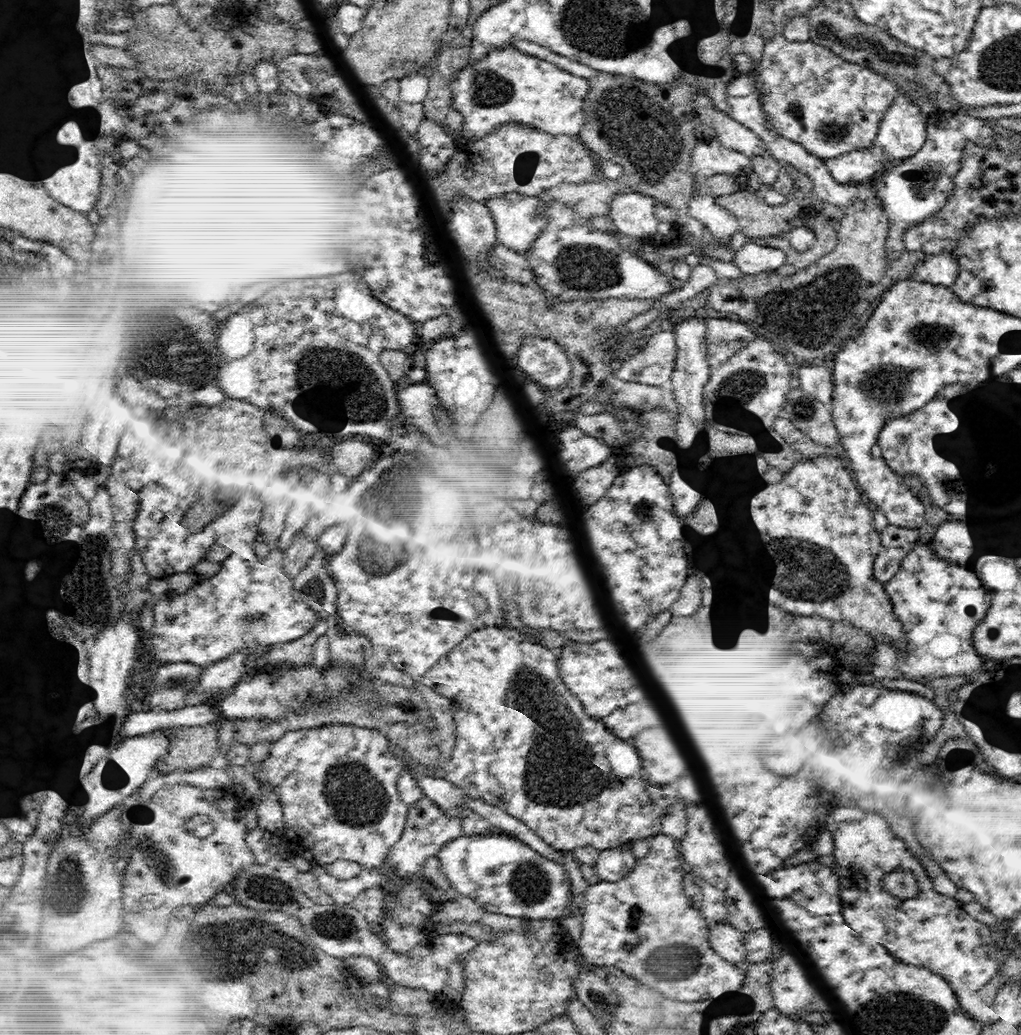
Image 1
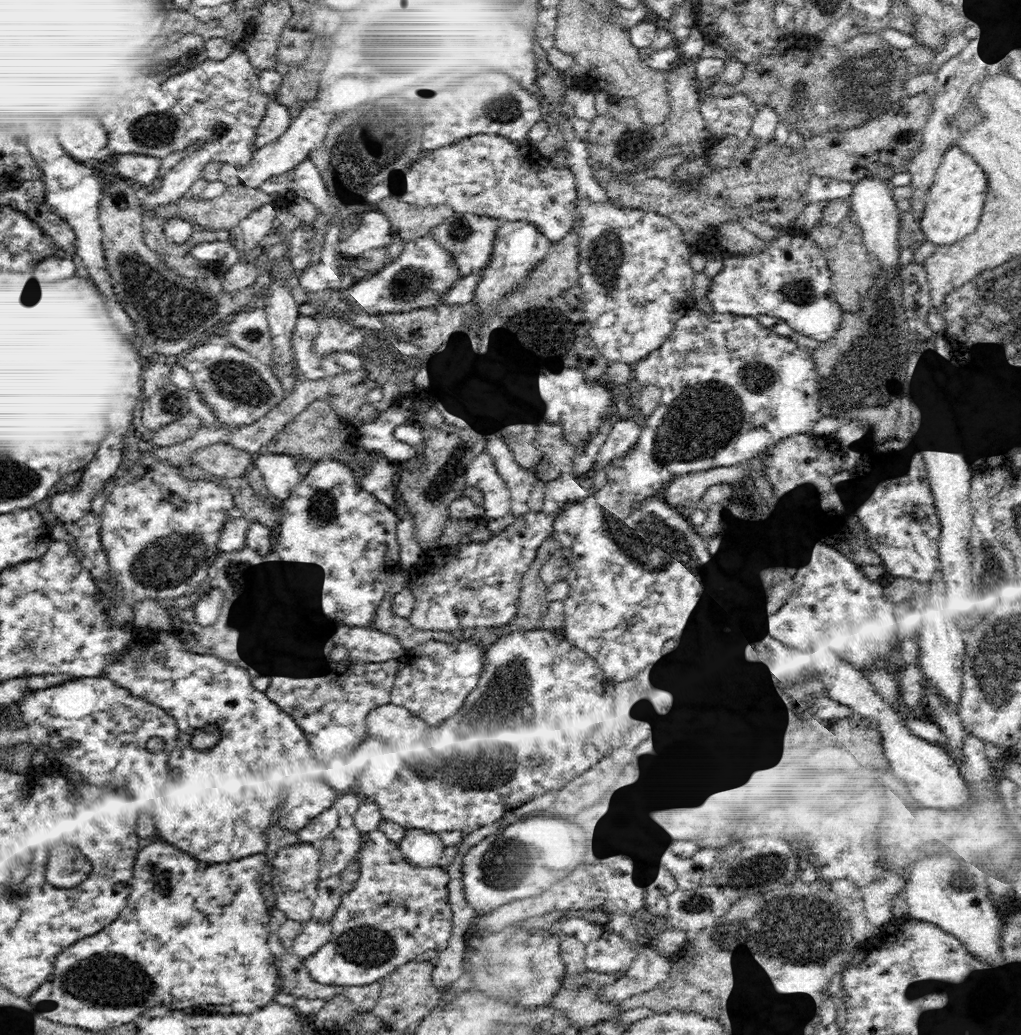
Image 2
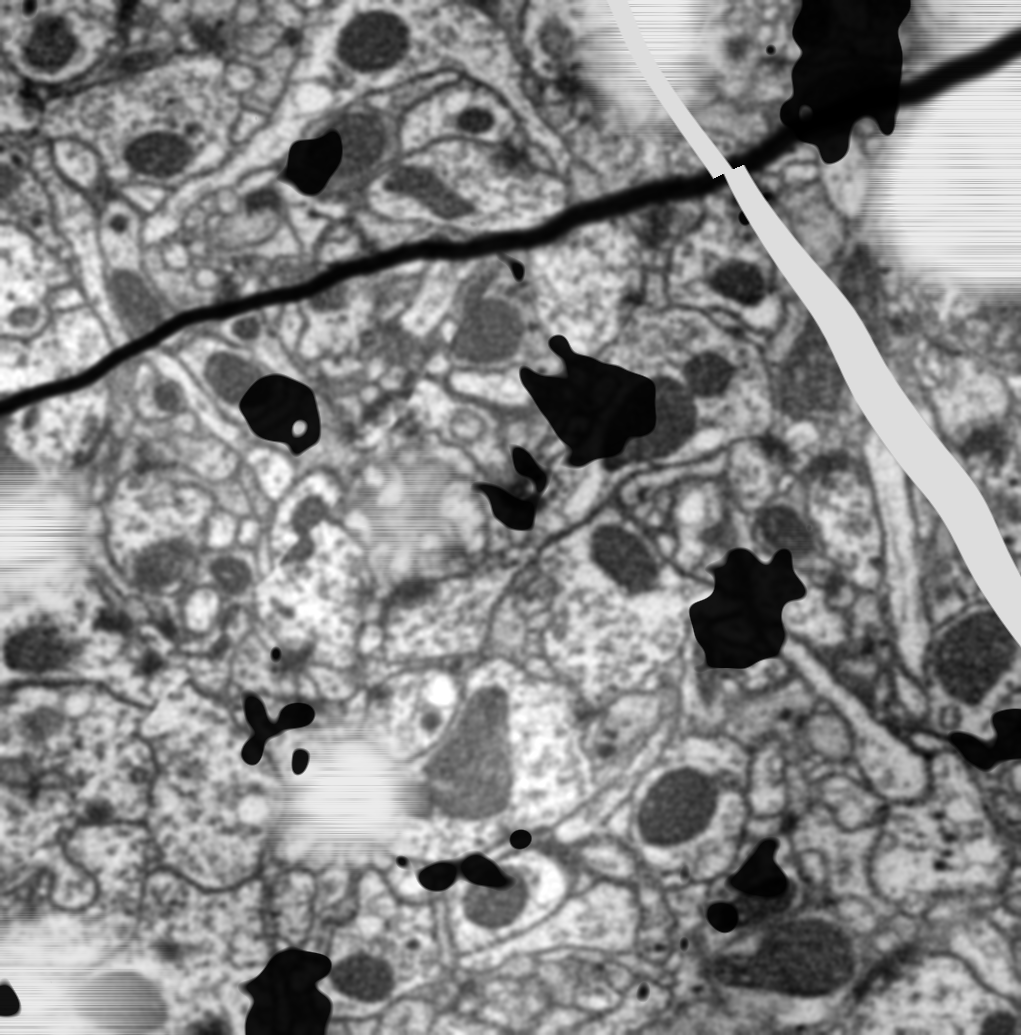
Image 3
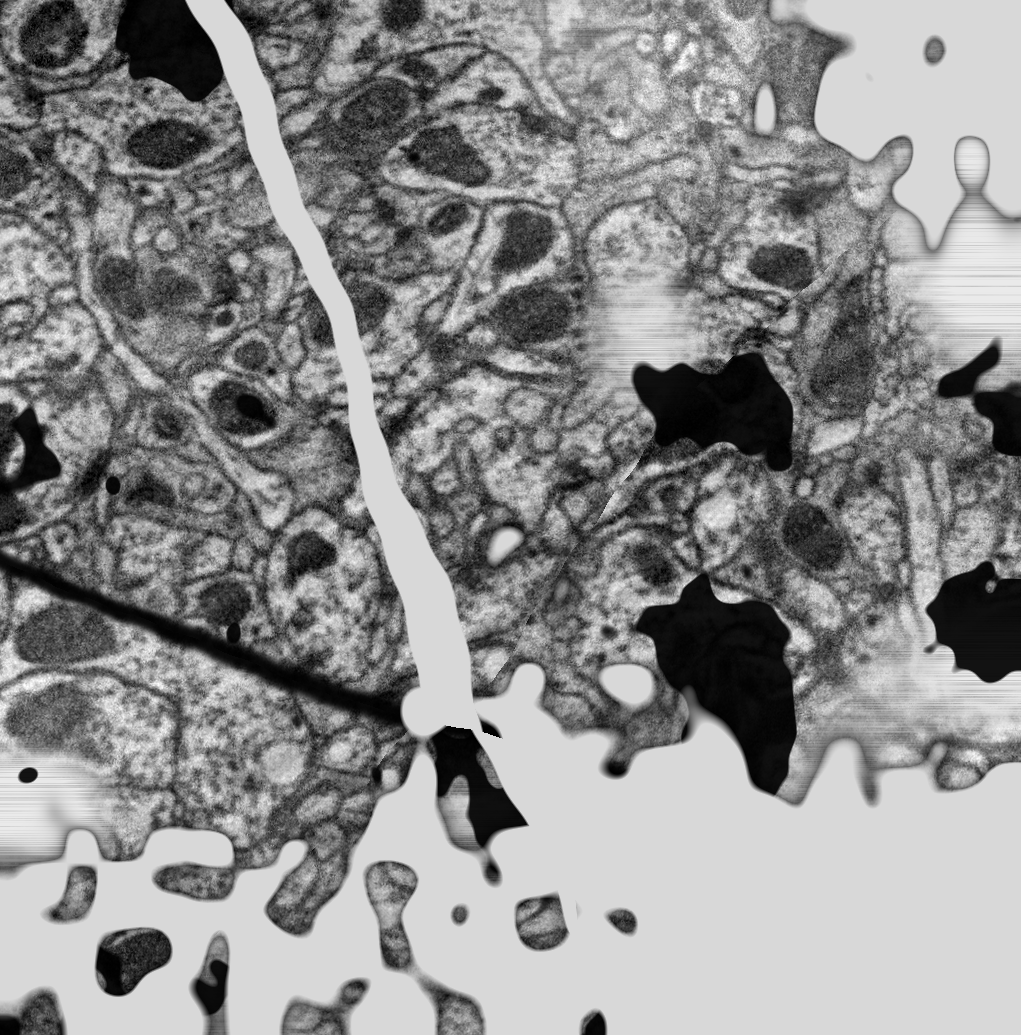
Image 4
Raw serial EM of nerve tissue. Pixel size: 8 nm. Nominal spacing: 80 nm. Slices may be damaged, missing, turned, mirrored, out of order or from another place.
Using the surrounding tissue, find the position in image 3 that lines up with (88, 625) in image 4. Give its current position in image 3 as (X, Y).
(71, 641)

